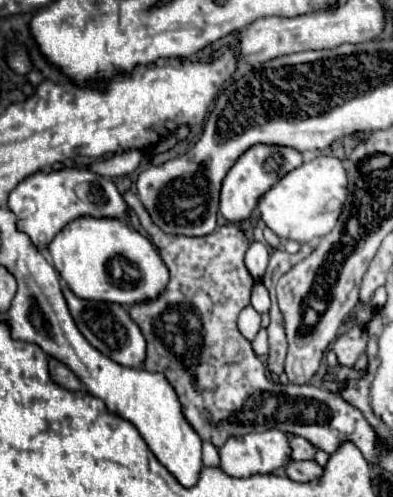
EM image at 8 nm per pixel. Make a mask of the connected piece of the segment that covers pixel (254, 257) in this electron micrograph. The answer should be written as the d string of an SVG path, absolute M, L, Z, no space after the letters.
M252 242L250 244L244 260L246 260L246 268L250 270L254 280L260 280L264 276L266 266L268 266L268 258L270 258L270 254L268 254L268 250L262 242Z

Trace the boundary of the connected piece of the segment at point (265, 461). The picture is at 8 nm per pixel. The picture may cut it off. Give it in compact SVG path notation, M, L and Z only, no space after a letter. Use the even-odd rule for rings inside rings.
M280 430L250 432L244 438L228 438L220 448L220 470L232 478L248 478L254 474L270 474L288 462L288 438Z

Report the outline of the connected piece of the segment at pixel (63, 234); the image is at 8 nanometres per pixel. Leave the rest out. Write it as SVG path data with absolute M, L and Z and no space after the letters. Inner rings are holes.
M80 216L54 236L48 250L58 274L84 300L134 304L156 298L168 284L168 270L154 244L120 218Z

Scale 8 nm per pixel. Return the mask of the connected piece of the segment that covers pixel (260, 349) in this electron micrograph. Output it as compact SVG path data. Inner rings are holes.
M260 330L258 336L252 342L252 350L256 352L256 356L266 356L268 354L268 338L266 338L266 330Z

